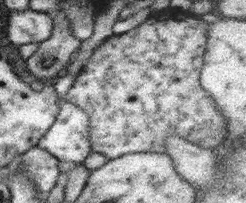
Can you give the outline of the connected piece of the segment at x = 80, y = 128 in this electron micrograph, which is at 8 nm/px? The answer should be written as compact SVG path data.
M62 73L55 79L59 95L59 115L48 133L43 135L37 147L46 150L59 160L83 163L92 152L90 142L90 119L87 112L66 100L65 96L75 82L75 77Z

